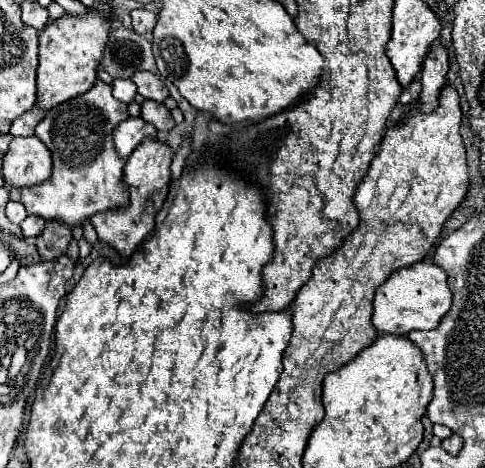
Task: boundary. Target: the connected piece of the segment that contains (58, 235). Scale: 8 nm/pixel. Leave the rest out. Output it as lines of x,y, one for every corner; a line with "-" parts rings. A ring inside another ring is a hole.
47,221
43,233
35,241
39,257
43,261
59,259
59,255
67,253
71,239
73,239
71,227
67,227
65,223
59,223
59,221

